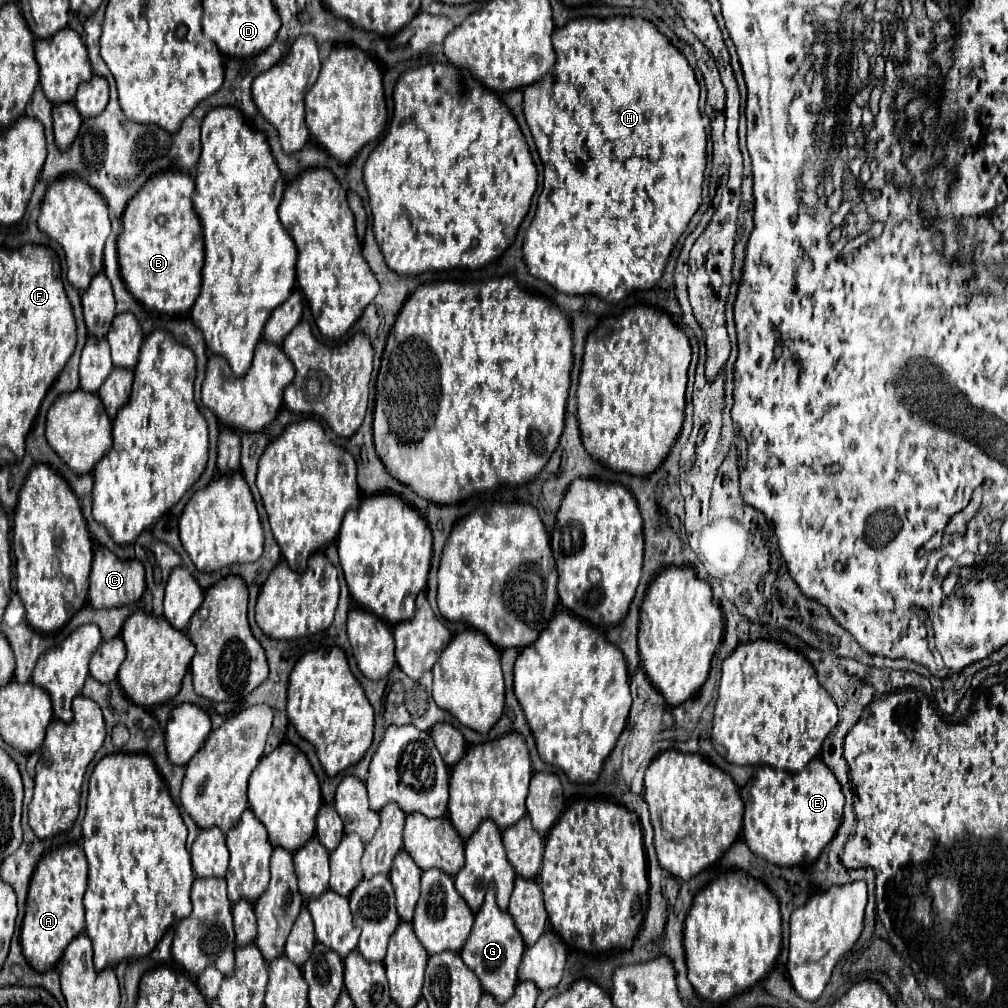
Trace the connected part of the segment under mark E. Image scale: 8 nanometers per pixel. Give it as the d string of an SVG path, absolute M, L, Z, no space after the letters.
M813 758L801 772L781 772L779 768L769 768L769 766L759 766L753 774L753 778L749 780L749 784L745 784L745 788L741 788L741 798L745 802L745 818L743 818L743 836L745 836L745 842L749 844L751 852L761 856L763 860L769 860L771 864L777 864L777 866L783 866L783 868L791 868L791 866L809 866L813 864L819 854L823 852L823 848L831 842L831 838L835 836L839 824L841 824L841 818L843 818L843 792L841 792L841 786L837 782L837 778L833 776L833 772L829 772L829 768L825 768L823 760L817 760Z

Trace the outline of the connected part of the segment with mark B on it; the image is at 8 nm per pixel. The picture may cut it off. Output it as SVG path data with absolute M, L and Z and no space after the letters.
M167 170L151 176L145 186L129 200L123 216L123 232L117 240L119 270L129 292L147 308L163 314L187 314L195 304L201 290L201 268L203 268L203 240L201 222L193 212L191 194L195 190L195 180L189 174Z

